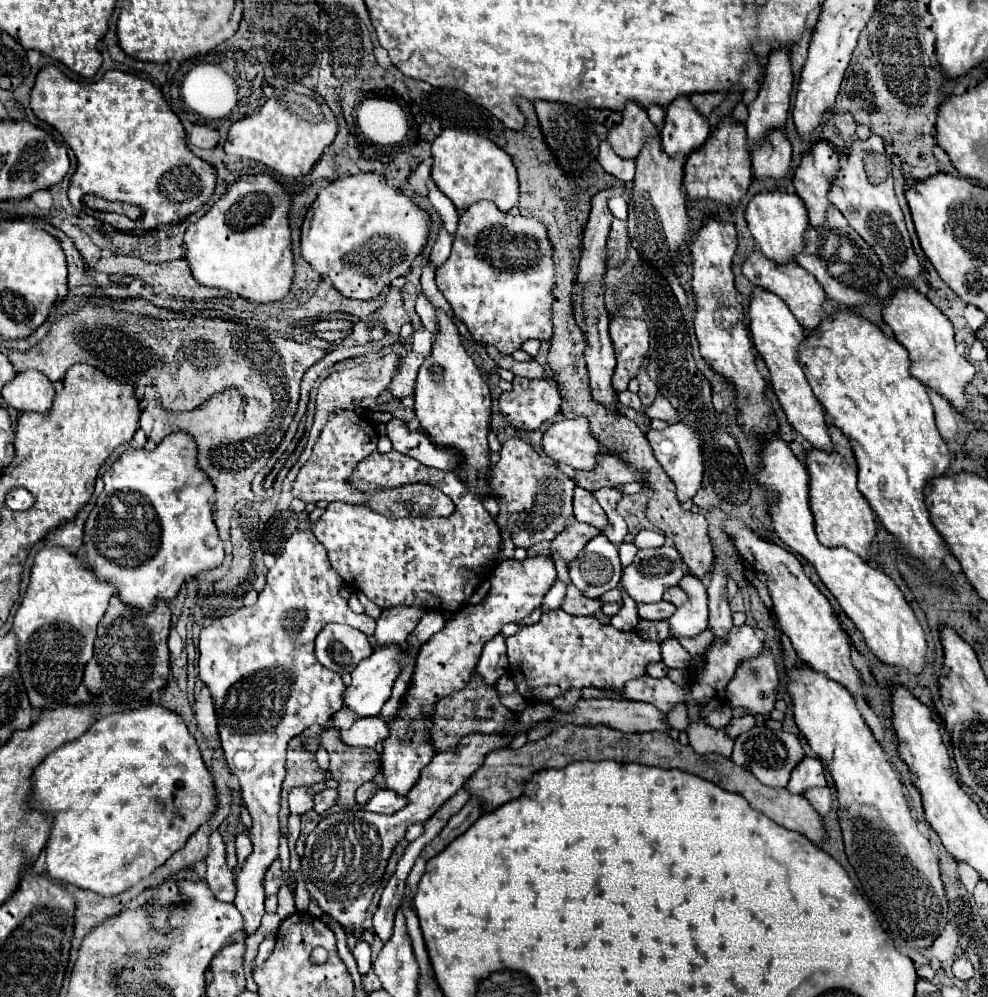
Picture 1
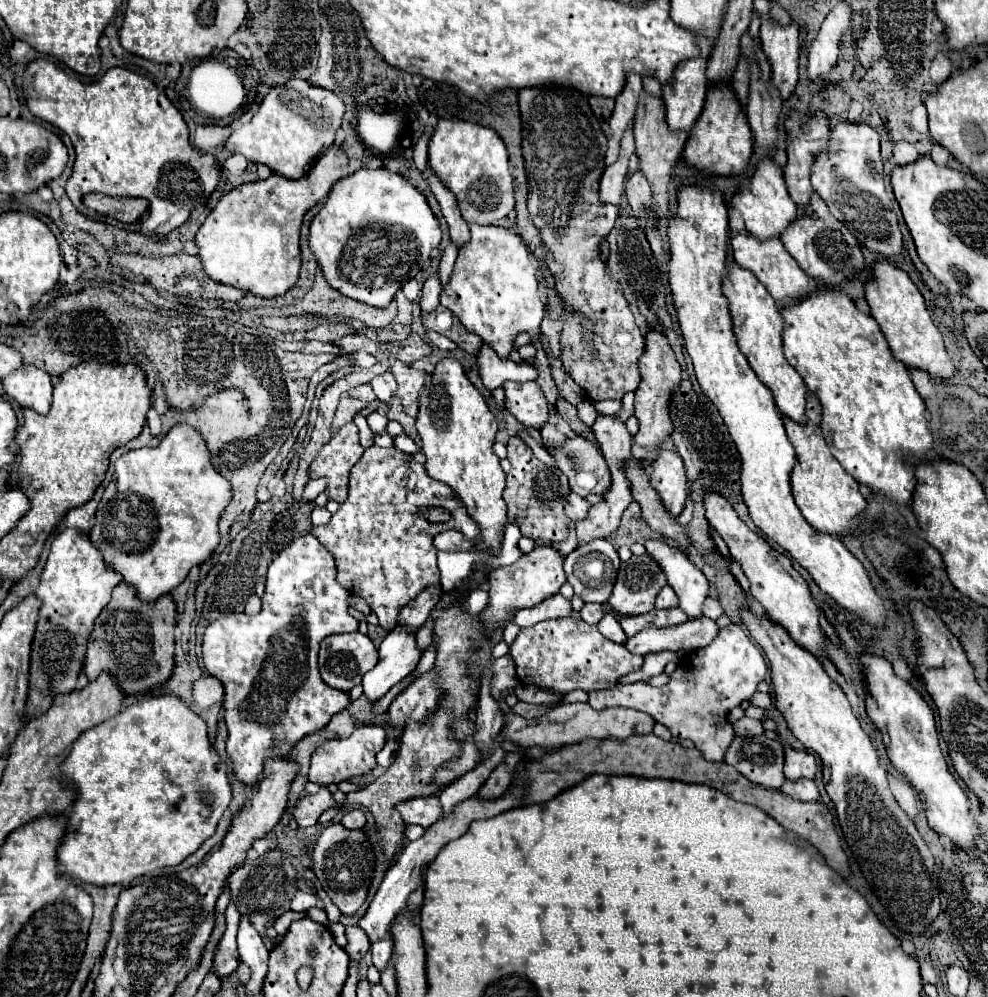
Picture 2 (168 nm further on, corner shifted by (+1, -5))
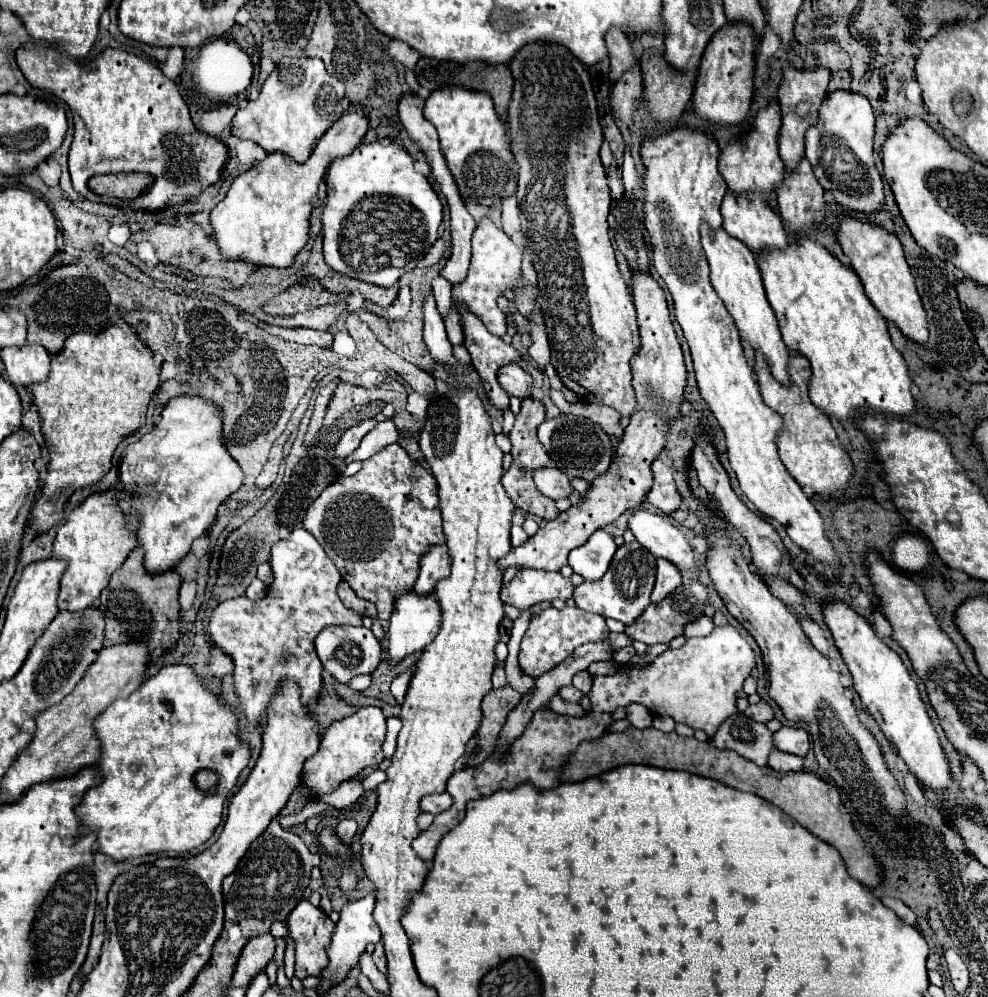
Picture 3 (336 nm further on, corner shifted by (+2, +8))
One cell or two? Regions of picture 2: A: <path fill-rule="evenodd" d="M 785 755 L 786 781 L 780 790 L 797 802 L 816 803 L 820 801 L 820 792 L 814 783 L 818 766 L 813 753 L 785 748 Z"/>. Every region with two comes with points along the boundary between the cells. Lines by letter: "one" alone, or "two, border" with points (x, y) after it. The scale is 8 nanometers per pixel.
A: two, border (786, 779), (791, 781), (803, 778), (813, 780)

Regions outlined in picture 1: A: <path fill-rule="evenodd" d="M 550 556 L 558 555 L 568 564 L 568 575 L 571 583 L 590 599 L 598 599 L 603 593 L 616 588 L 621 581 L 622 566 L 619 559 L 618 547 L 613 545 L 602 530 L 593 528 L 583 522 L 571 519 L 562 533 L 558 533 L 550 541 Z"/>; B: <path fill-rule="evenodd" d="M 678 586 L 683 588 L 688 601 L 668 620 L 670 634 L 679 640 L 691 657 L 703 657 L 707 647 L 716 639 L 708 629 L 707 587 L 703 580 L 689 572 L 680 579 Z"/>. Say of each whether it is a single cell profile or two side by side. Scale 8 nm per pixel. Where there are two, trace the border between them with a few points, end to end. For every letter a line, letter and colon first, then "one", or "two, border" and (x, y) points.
A: two, border (601, 534), (597, 534), (575, 558), (567, 563)
B: two, border (707, 628), (695, 636), (682, 636), (678, 639)

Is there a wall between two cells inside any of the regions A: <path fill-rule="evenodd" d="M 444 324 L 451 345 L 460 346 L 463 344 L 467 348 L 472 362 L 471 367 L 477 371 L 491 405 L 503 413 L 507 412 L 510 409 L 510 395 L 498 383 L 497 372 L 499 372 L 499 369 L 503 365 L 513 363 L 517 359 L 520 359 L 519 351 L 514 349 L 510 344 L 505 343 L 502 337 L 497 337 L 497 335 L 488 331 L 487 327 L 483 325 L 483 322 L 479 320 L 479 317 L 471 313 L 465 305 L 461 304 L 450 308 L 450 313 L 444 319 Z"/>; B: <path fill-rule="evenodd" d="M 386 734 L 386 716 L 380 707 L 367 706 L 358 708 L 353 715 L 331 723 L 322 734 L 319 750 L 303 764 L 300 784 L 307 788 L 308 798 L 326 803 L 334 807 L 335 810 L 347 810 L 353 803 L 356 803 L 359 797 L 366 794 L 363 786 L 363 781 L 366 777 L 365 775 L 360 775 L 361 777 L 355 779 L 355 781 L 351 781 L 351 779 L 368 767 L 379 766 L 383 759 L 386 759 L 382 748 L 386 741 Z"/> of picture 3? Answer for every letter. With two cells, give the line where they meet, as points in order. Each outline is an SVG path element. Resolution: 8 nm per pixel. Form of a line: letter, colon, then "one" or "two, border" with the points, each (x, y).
A: two, border (456, 306), (463, 335), (462, 343)
B: two, border (350, 780), (344, 780), (330, 792), (313, 798)

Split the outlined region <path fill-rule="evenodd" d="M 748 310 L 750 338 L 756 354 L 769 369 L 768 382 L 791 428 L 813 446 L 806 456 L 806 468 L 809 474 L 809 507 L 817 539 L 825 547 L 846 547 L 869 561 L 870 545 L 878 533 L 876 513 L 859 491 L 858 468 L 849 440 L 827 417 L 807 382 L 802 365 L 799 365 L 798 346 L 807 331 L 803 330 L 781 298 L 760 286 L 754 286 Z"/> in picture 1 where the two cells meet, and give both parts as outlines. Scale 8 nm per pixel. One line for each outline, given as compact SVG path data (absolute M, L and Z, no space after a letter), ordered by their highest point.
M754 286L748 310L748 328L754 350L765 361L764 363L769 369L768 382L771 383L770 385L779 399L788 423L791 424L792 429L807 439L813 448L832 451L833 442L827 432L826 411L823 410L820 401L813 394L802 365L799 365L798 361L798 346L803 342L807 331L803 330L781 298L760 286Z
M826 418L827 432L833 442L832 451L812 448L806 456L809 474L809 507L813 513L815 533L825 547L846 547L869 561L870 545L877 535L877 518L871 505L858 488L858 468L849 440Z

